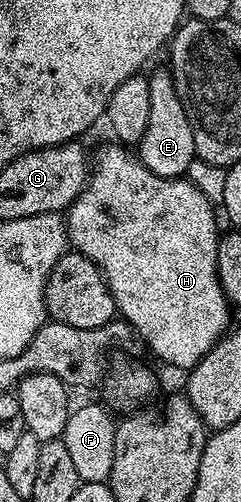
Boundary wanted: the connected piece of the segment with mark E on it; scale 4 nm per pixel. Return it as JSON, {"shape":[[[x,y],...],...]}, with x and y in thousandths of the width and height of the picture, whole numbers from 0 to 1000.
{"shape":[[[672,133],[614,147],[627,181],[627,233],[610,245],[610,261],[593,261],[593,277],[577,291],[585,323],[610,341],[643,341],[664,353],[768,353],[793,325],[809,319],[809,269],[793,269],[793,253],[776,229],[759,221],[759,205],[734,187],[718,163],[718,147]]]}

